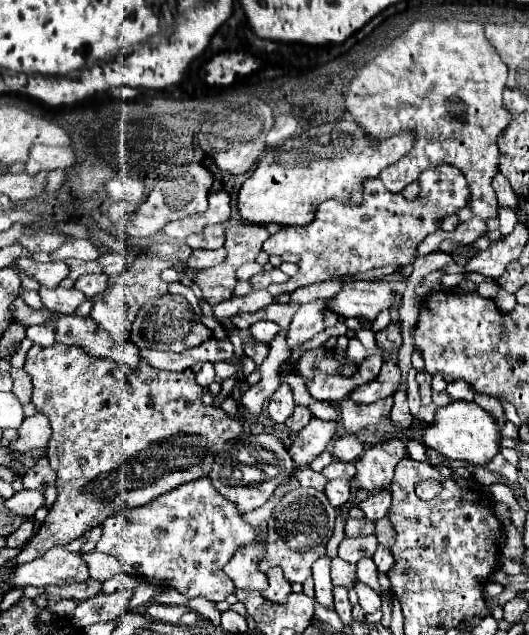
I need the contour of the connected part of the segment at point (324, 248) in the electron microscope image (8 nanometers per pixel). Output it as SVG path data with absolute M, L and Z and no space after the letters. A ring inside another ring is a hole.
M450 164L424 170L420 174L420 198L406 200L402 194L384 190L380 180L368 180L364 186L364 202L360 206L344 206L336 200L322 202L316 220L304 226L276 226L262 250L272 256L290 252L300 256L300 272L286 284L270 286L272 296L290 294L296 288L324 282L336 276L356 276L370 268L394 266L402 268L416 260L418 244L432 232L438 230L440 218L458 212L468 204L468 186L464 174Z

